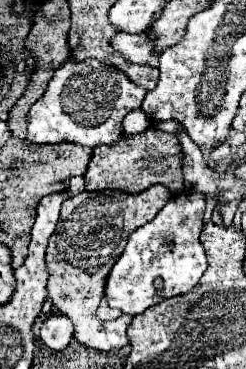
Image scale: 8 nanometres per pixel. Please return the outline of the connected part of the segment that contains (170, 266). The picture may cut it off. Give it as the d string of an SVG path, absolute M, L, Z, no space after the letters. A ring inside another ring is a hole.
M180 193L166 203L166 213L158 213L150 223L130 233L124 253L110 269L104 283L104 299L108 305L128 315L140 315L144 309L156 305L158 299L162 301L188 293L207 268L206 254L199 238L202 215L204 199L194 193ZM156 277L164 279L162 295L158 295L152 285Z

